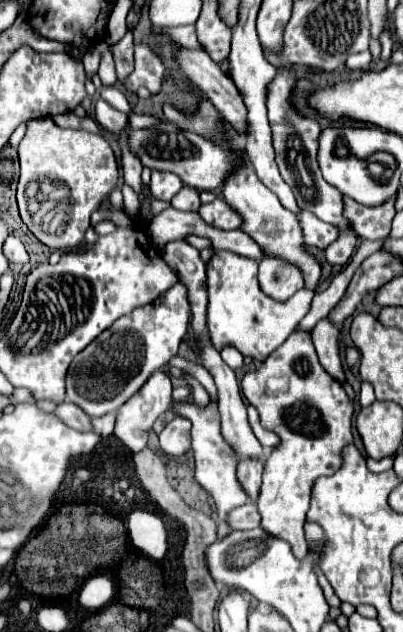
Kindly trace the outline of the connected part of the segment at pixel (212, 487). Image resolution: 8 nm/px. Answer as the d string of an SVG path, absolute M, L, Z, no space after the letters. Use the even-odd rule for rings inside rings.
M183 401L183 403L175 403L173 409L193 423L193 453L195 453L195 463L197 463L195 465L195 479L215 499L217 513L219 513L219 537L223 537L231 531L225 523L225 515L231 509L247 503L247 495L243 493L243 489L235 477L235 453L221 437L221 423L219 423L217 405L209 403L207 409L199 409L195 403Z

